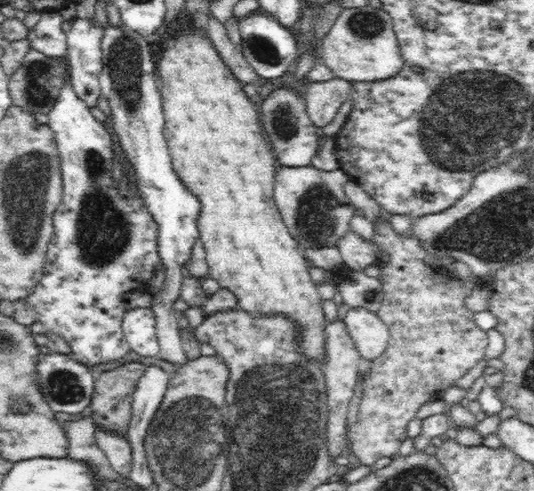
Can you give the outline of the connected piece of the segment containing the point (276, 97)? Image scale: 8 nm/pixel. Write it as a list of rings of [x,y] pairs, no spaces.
[[[283,87],[271,91],[261,103],[261,123],[264,123],[265,134],[273,144],[279,166],[302,168],[311,163],[319,147],[319,137],[314,123],[308,116],[304,93]]]

